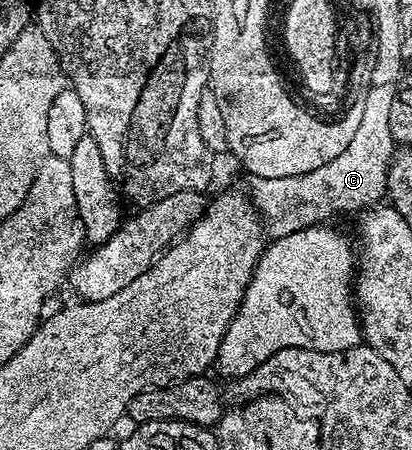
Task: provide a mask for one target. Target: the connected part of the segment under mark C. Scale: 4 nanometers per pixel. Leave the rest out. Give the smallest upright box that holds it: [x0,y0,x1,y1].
[245,84,396,240]

